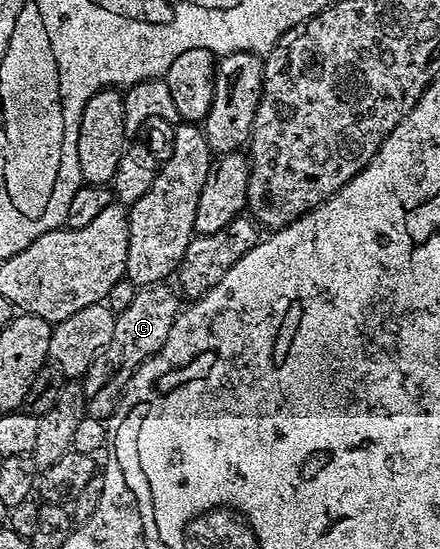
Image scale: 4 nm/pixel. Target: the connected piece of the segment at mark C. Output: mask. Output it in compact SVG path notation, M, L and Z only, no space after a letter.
M168 284L137 289L130 308L116 315L114 336L110 336L110 344L106 344L98 360L90 364L87 374L82 379L87 417L108 420L115 412L120 397L126 394L126 388L131 387L132 377L135 376L138 367L164 347L172 331L172 325L176 322L176 315L182 309L181 295L173 290Z

